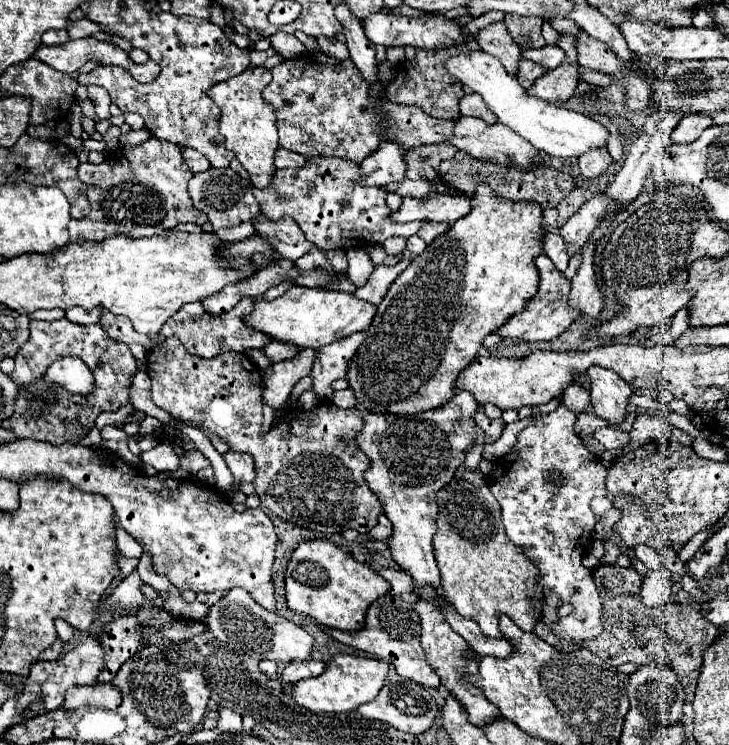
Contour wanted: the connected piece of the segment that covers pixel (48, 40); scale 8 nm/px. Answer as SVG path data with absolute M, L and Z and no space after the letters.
M47 30L43 34L43 42L45 44L61 44L61 42L67 42L69 36L67 36L67 30Z

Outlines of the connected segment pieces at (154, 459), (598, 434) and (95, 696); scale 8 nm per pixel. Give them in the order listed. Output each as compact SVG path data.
M161 442L159 446L155 446L155 448L147 450L147 452L141 452L141 460L145 464L151 464L159 472L169 470L172 473L180 466L179 456L175 454L175 450L167 442Z
M599 428L593 432L593 438L601 442L605 448L623 448L629 444L629 434L617 430L617 428Z
M111 682L107 684L93 684L93 686L73 686L65 694L63 708L73 710L79 706L97 706L113 710L121 704L121 692L113 688Z

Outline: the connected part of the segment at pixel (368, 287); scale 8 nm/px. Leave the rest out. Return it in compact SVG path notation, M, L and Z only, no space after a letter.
M401 260L397 266L383 266L383 264L381 264L381 266L371 274L371 278L367 280L367 284L365 284L363 288L357 288L353 294L359 296L359 298L365 300L365 302L371 302L371 304L377 306L377 304L383 300L383 294L387 292L389 284L395 280L395 276L397 276L401 270L407 268L409 262L411 262L411 260Z

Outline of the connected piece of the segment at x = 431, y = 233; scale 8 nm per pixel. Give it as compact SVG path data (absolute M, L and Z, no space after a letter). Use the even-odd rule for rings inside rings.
M427 222L427 224L423 224L423 228L417 232L425 242L431 242L433 238L437 238L439 234L441 234L441 226L439 224L435 224L435 222Z

